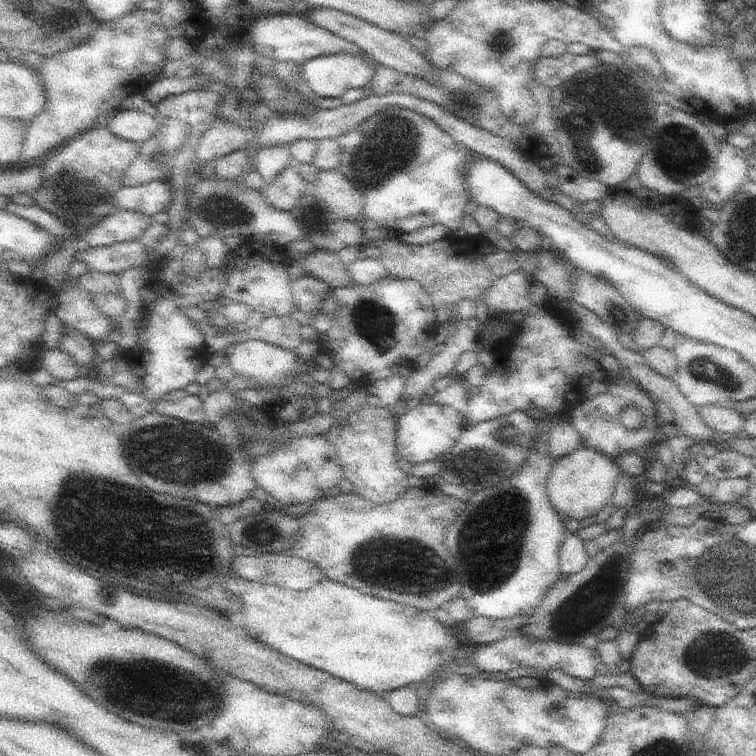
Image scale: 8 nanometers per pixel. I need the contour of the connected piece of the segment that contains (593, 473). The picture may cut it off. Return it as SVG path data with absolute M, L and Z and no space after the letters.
M582 444L572 454L555 460L547 482L550 502L565 519L581 521L596 516L612 500L620 472L623 470L615 459Z

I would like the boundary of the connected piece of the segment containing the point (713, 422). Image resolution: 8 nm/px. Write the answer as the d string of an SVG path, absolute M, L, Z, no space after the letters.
M703 405L697 409L706 424L717 431L723 432L726 437L744 433L746 417L735 409L714 405Z

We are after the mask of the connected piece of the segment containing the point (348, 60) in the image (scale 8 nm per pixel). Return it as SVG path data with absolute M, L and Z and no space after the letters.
M336 54L310 59L300 67L300 74L317 97L342 98L352 88L370 87L376 68L366 58Z

